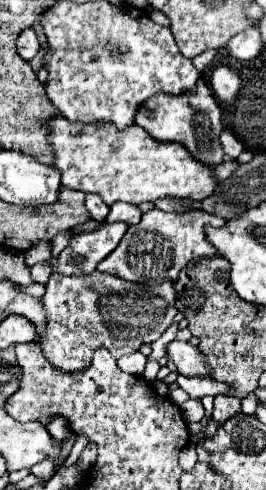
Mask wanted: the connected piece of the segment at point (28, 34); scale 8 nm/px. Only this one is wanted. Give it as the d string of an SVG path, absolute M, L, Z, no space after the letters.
M31 27L25 29L25 31L19 35L19 39L17 39L17 53L19 53L25 61L31 61L31 59L39 53L39 49L41 49L41 45L39 45L39 39L37 39L35 31L33 31Z

